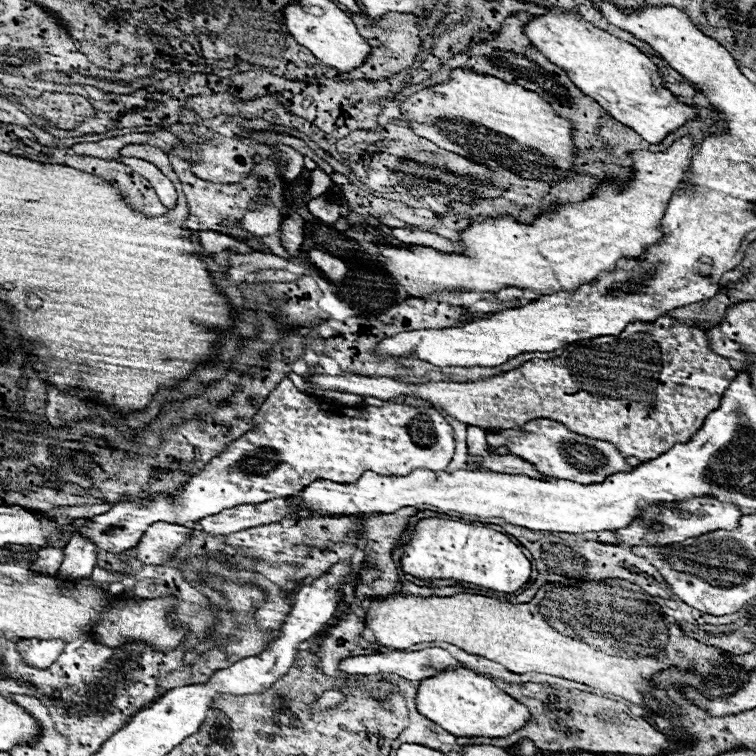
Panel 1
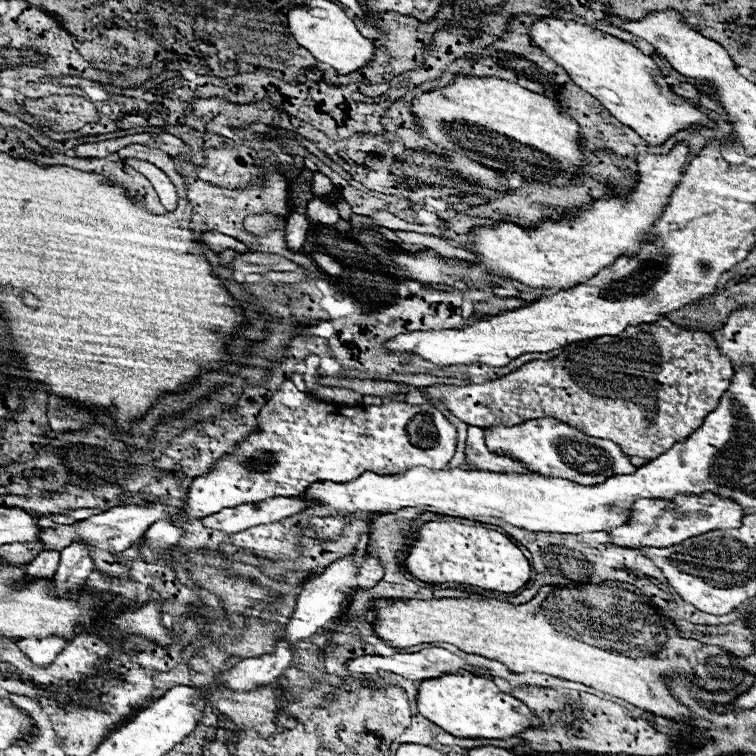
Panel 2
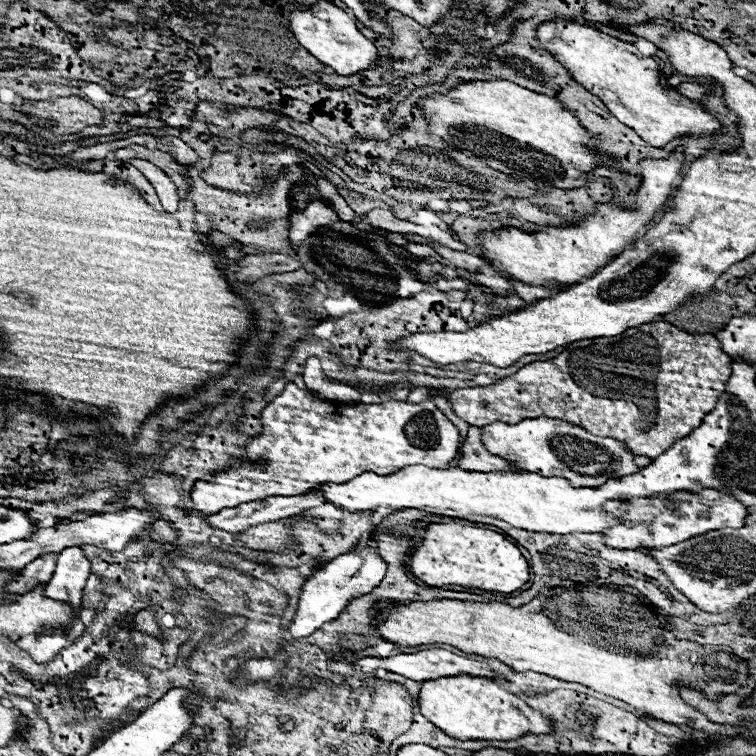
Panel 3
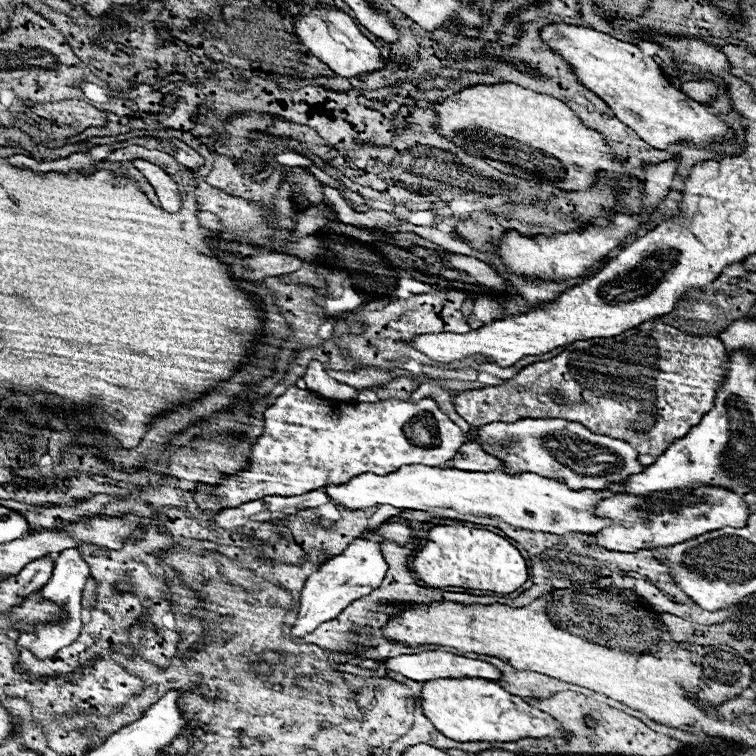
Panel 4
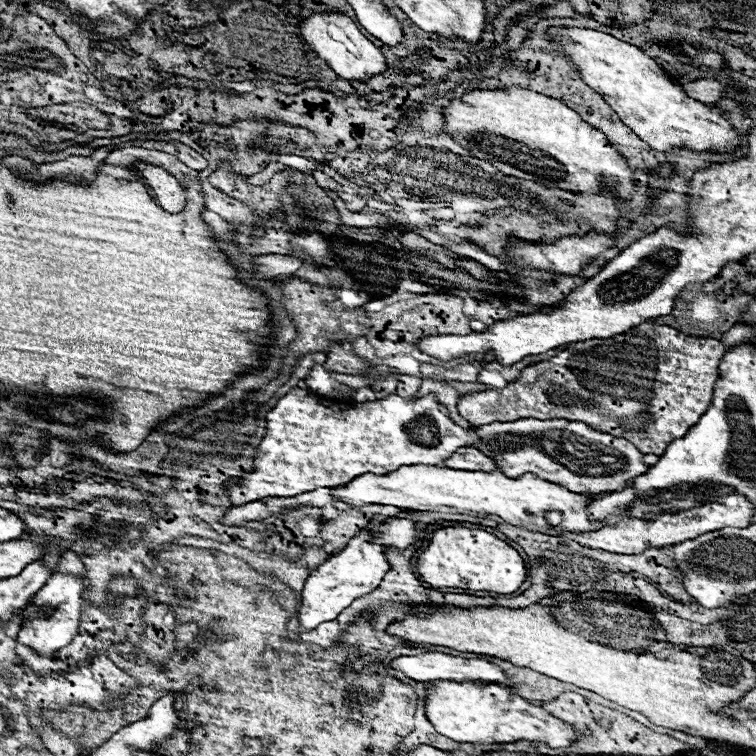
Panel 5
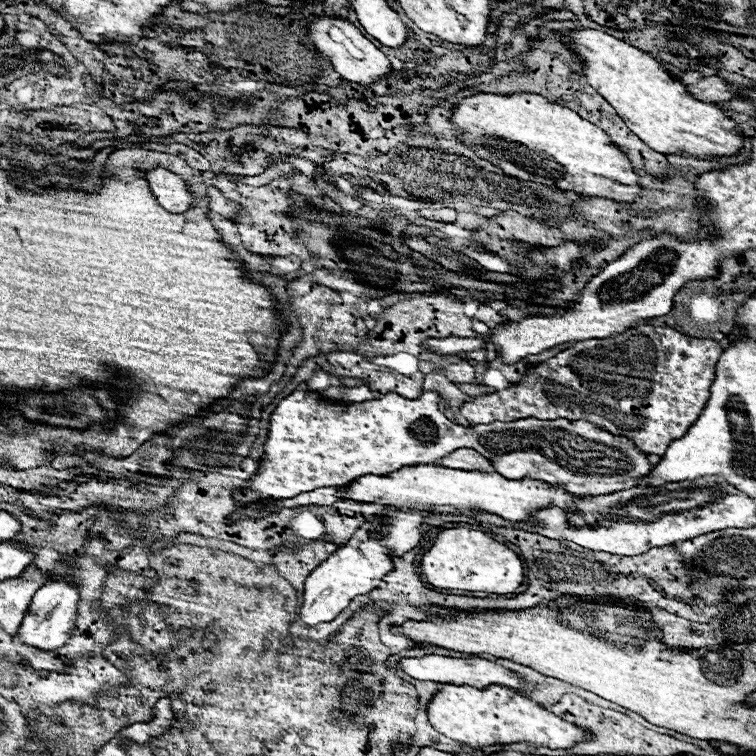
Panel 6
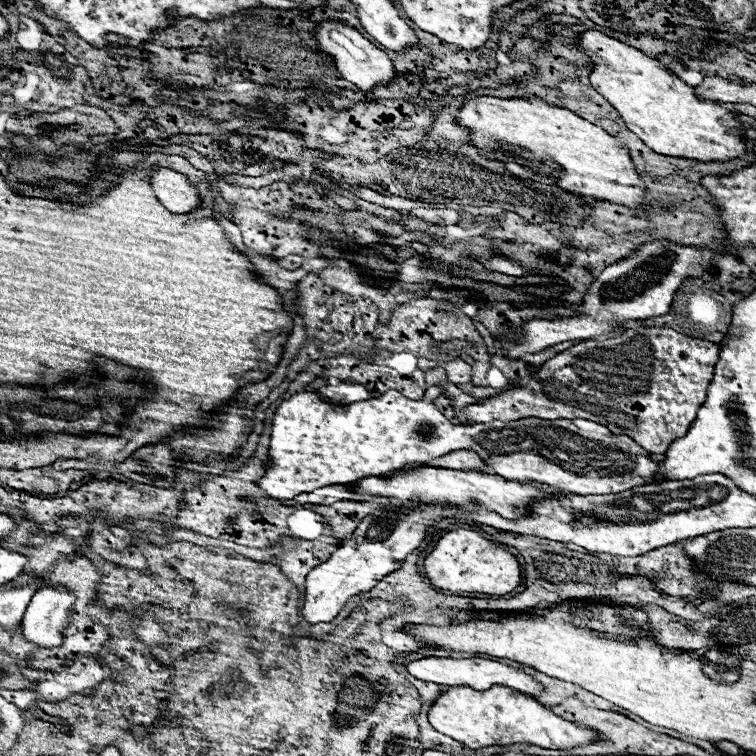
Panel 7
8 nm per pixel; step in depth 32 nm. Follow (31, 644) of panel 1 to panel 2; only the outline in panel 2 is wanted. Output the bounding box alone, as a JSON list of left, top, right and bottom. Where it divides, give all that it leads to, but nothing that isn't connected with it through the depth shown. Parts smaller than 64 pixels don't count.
[18,636,70,666]

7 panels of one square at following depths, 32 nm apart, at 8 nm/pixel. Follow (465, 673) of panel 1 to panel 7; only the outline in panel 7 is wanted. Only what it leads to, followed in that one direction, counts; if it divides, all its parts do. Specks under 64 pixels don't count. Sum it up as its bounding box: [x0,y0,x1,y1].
[428,686,600,750]

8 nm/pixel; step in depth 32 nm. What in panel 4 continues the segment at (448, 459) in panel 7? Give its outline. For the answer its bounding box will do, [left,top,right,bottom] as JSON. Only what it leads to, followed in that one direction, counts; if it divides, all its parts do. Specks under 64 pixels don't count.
[448,440,502,472]

